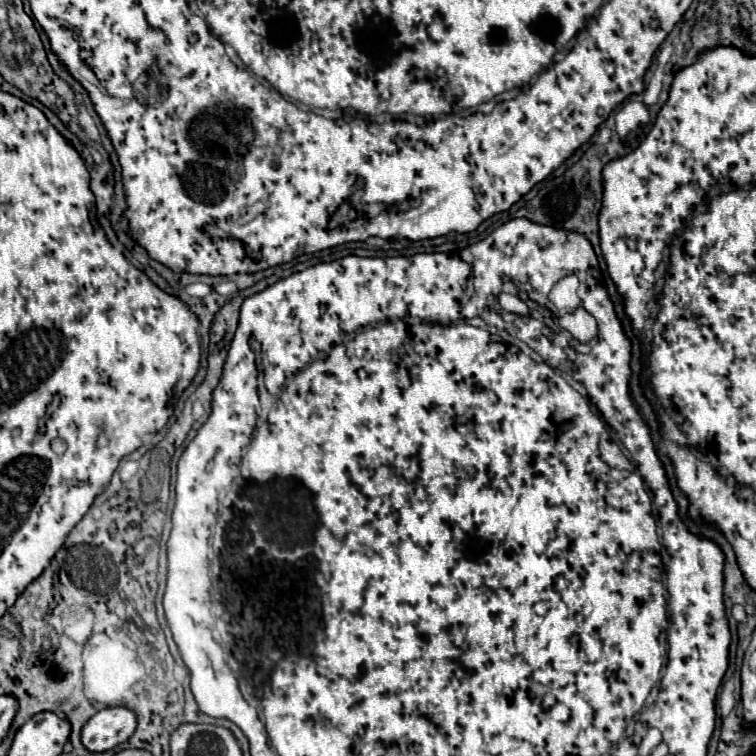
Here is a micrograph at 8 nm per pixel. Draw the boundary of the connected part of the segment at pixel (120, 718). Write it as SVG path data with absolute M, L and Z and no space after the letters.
M126 706L98 710L82 728L82 744L90 752L106 752L126 742L136 730L136 714Z

